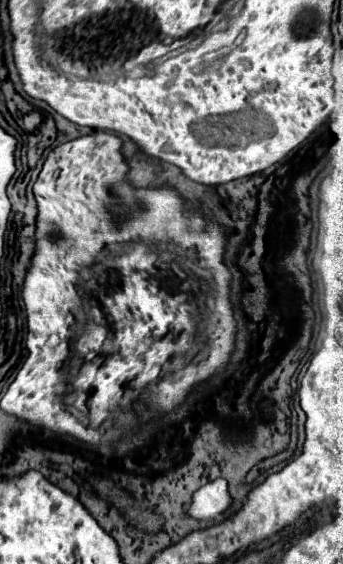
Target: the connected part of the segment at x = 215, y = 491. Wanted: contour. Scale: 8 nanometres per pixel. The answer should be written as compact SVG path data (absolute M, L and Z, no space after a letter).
M218 478L214 482L208 482L192 496L192 506L188 508L188 514L198 520L212 520L220 514L224 514L230 506L230 494L226 480Z

